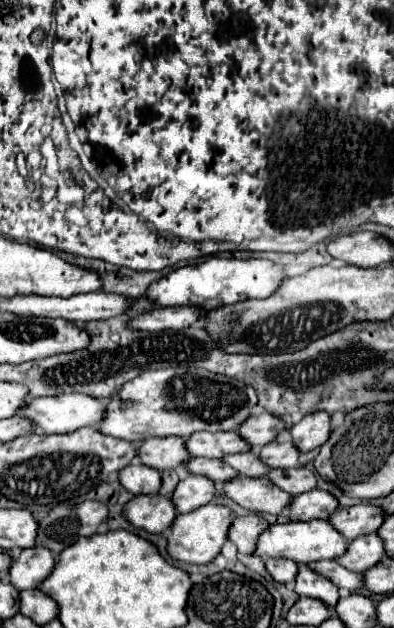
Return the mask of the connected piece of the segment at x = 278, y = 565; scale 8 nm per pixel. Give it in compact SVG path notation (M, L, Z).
M266 560L266 568L276 582L284 584L292 582L298 572L298 564L294 564L292 560Z

